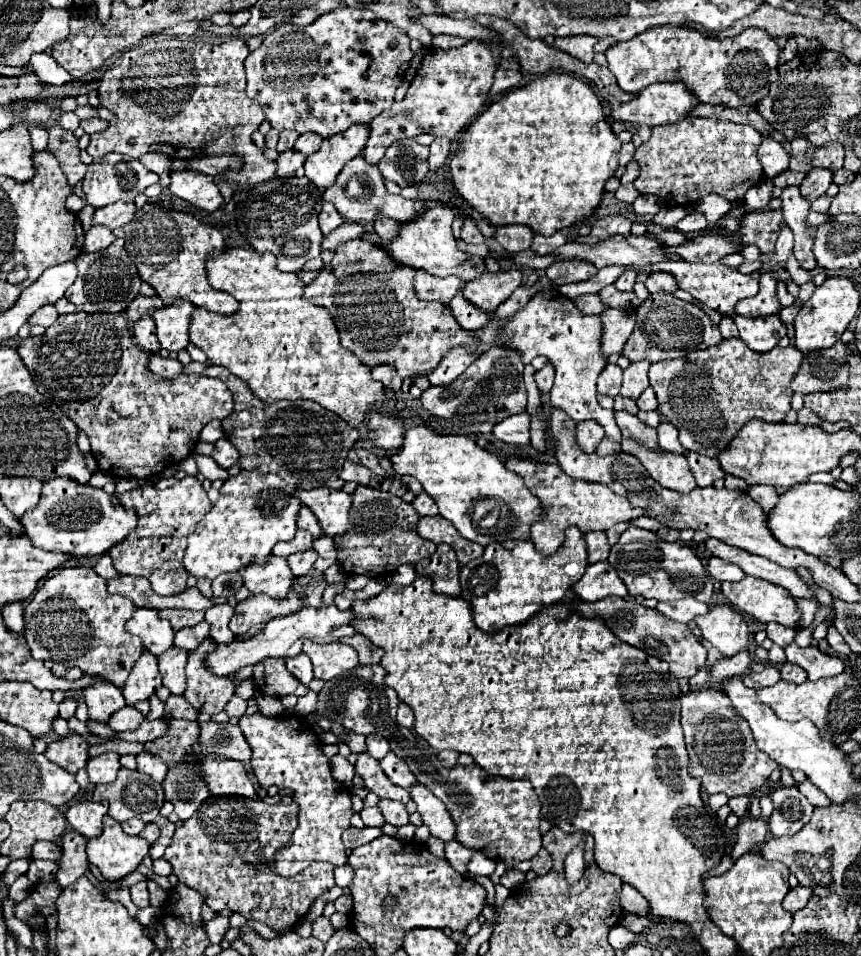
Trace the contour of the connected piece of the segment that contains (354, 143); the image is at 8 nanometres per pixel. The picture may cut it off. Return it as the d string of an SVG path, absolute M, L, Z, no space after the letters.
M353 124L345 132L325 138L321 148L307 156L305 176L319 188L333 186L341 168L355 156L361 154L365 142L369 140L367 124Z

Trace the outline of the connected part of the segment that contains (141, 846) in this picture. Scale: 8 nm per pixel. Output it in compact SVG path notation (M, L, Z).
M109 816L103 818L101 836L87 840L87 858L107 880L117 880L131 874L147 852L147 840L125 834L121 824Z

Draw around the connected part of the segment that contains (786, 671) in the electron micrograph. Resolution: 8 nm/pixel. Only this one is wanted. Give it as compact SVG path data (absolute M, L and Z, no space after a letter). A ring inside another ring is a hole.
M785 662L781 668L781 680L785 682L791 682L791 684L803 684L807 680L807 674L801 666L797 664L791 664L791 662Z

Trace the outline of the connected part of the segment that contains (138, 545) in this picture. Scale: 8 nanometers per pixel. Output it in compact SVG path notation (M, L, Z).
M185 476L183 480L163 478L159 482L143 484L129 492L117 494L117 500L125 510L133 510L139 522L137 528L129 534L129 538L125 538L109 550L115 570L119 574L149 578L157 594L173 594L185 590L185 582L189 576L189 572L183 566L187 536L195 530L197 522L201 522L201 518L213 506L201 482L195 476Z

